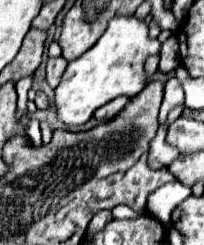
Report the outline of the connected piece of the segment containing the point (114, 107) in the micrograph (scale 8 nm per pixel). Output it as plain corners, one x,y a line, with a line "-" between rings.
117,96
115,100
111,100
109,104
101,106
97,112
95,112
95,118
101,122
101,120
107,120
107,118
115,118
119,114
119,110
123,110
123,106
129,102
127,96

